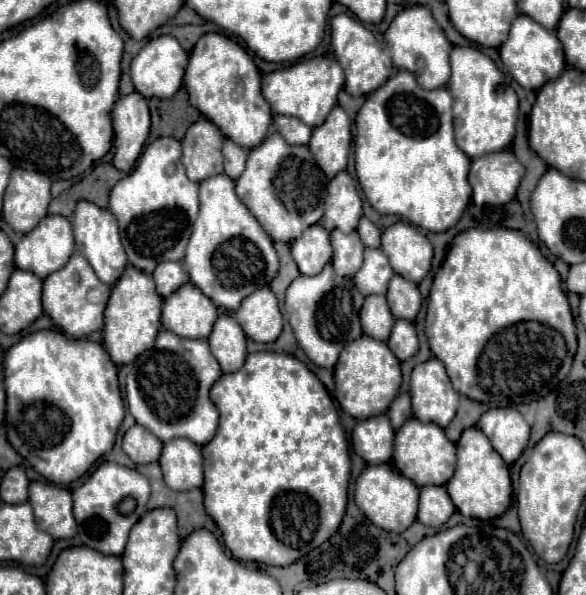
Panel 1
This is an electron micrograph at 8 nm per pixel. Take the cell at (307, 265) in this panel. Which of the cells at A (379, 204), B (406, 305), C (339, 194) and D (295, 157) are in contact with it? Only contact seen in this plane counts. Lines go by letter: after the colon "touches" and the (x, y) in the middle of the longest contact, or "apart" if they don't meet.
A: apart
B: apart
C: touches (324, 227)
D: touches (304, 230)

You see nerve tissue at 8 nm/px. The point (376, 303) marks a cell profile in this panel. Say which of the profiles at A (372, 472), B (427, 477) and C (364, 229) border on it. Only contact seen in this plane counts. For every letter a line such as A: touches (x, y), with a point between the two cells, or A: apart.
A: apart
B: apart
C: apart

